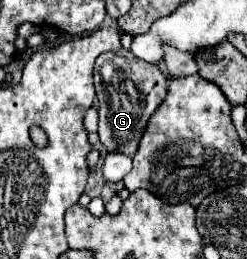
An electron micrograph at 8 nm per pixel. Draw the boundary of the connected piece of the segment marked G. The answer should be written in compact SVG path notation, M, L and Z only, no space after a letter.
M129 49L103 53L95 61L95 91L99 99L99 139L109 151L133 155L151 113L167 93L167 77L157 65L139 61Z

